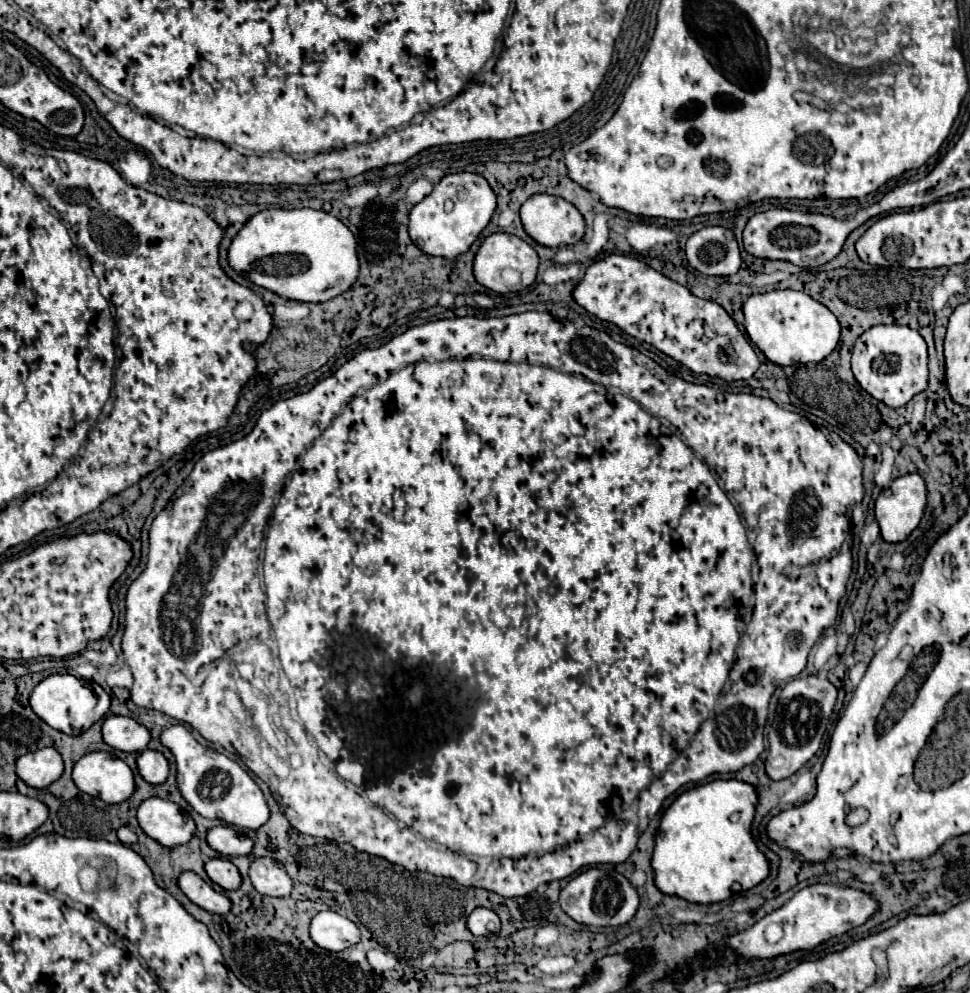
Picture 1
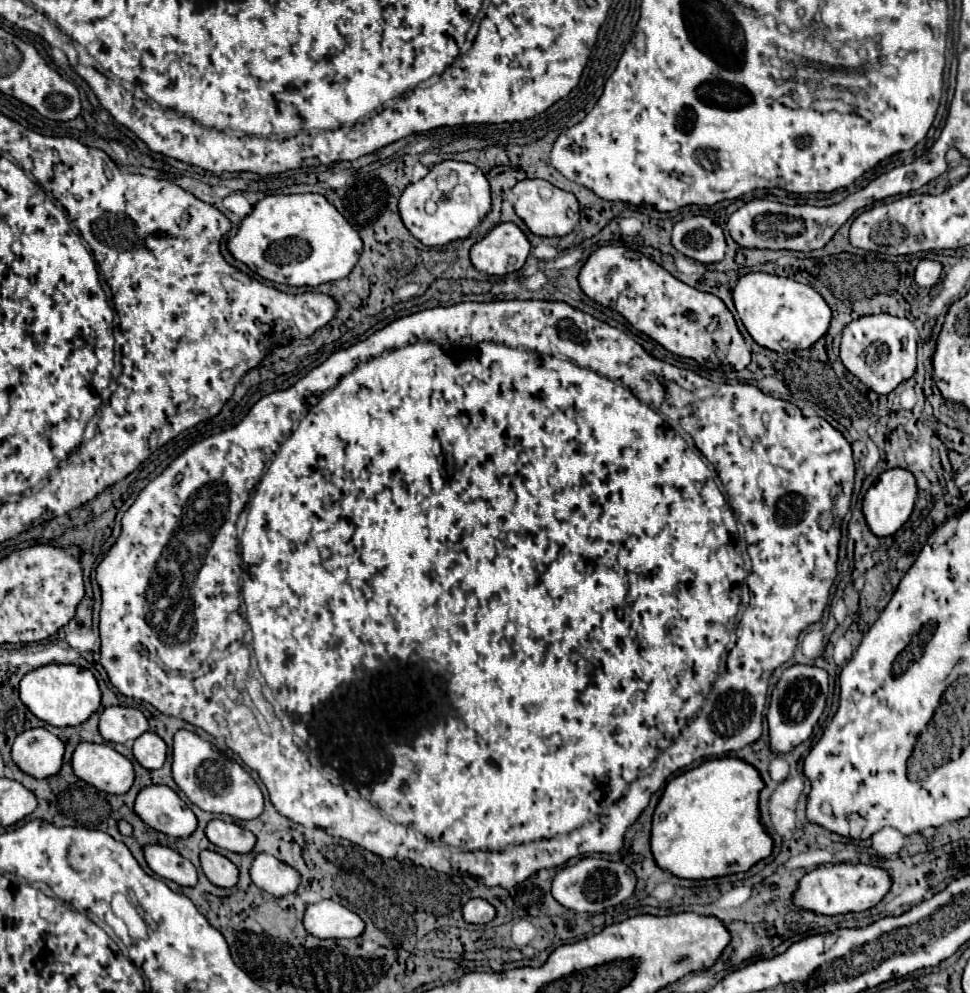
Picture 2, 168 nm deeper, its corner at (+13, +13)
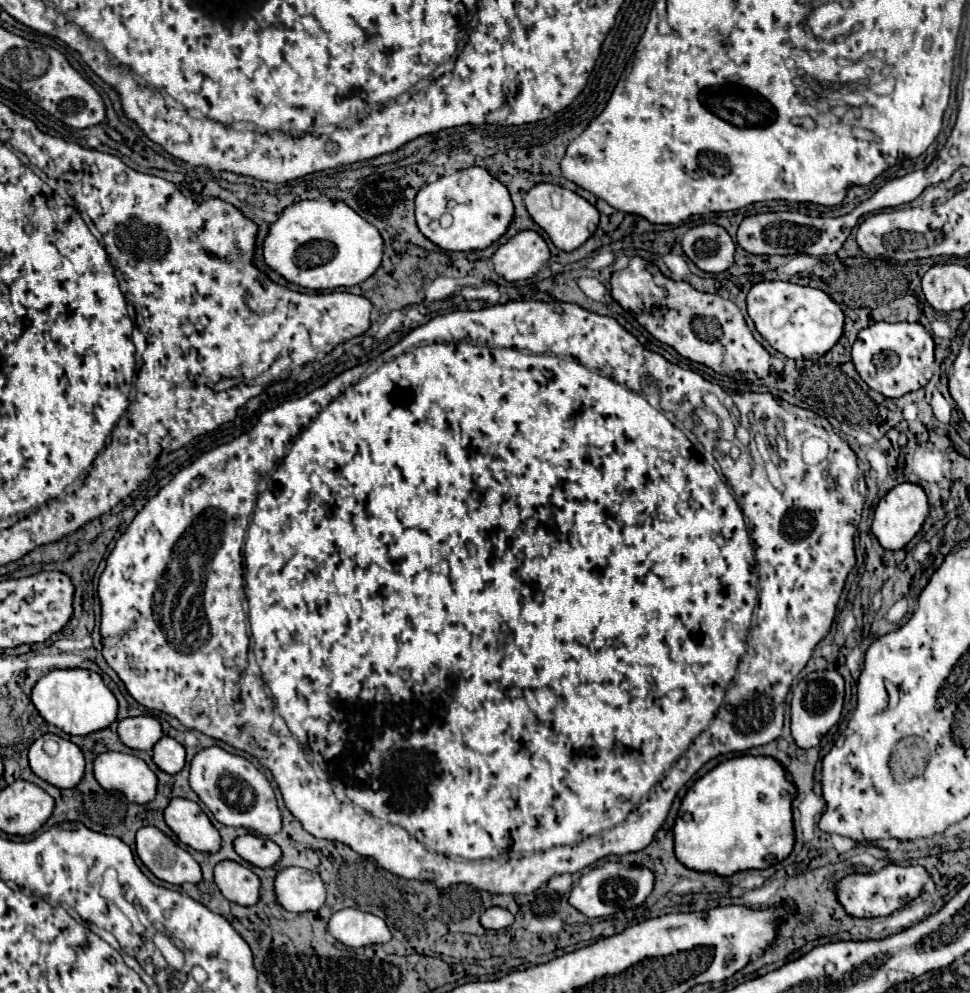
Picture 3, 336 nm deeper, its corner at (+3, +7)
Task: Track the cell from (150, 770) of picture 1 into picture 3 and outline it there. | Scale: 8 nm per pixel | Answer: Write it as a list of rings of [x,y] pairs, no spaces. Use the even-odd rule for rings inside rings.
[[[163,736],[153,746],[151,758],[159,770],[163,770],[167,774],[177,774],[185,766],[185,748],[177,740]]]

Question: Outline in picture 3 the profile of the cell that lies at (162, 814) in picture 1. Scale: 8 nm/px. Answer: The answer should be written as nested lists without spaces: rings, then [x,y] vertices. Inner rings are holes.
[[[173,798],[165,812],[163,812],[165,824],[173,830],[173,834],[187,846],[199,852],[217,852],[221,838],[217,828],[211,824],[207,814],[199,808],[199,804],[185,800],[185,798]]]

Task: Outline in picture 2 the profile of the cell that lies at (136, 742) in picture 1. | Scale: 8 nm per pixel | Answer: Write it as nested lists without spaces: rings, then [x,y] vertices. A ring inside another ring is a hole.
[[[109,706],[101,714],[99,722],[101,736],[107,742],[127,742],[139,738],[143,732],[149,730],[147,718],[137,708],[125,708],[125,706]]]

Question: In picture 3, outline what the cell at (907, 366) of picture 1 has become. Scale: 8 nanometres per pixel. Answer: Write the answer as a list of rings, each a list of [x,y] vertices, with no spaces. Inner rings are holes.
[[[877,322],[863,328],[853,344],[853,364],[865,384],[885,398],[901,398],[907,392],[923,388],[929,380],[925,372],[933,364],[933,338],[921,324]]]

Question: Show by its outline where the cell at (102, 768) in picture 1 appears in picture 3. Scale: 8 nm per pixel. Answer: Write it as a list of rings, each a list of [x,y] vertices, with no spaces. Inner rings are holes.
[[[103,752],[93,762],[93,776],[103,790],[117,790],[129,802],[147,804],[155,798],[157,776],[137,756]]]

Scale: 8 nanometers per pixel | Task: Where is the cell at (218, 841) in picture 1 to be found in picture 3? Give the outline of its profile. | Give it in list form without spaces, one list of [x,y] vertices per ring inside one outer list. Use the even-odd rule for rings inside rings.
[[[245,834],[245,836],[235,838],[233,848],[243,860],[259,868],[273,866],[281,858],[281,848],[275,842],[263,836],[255,836],[255,834]]]

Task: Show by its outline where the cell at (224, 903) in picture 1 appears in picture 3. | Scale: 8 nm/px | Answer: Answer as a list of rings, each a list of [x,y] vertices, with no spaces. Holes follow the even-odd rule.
[[[155,826],[137,832],[137,854],[159,880],[175,886],[201,882],[201,868],[195,858]]]

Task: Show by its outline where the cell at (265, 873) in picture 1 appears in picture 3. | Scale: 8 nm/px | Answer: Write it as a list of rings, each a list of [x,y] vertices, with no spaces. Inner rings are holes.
[[[283,868],[275,876],[275,898],[289,912],[319,910],[325,902],[325,886],[319,874],[305,868]]]

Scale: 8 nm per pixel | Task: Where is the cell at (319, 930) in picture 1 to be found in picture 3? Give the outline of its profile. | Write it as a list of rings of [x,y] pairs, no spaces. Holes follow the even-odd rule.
[[[343,908],[335,912],[327,922],[327,930],[333,938],[349,948],[383,944],[391,940],[391,932],[379,916],[361,912],[357,908]]]

